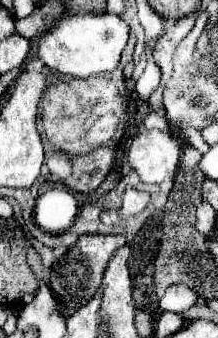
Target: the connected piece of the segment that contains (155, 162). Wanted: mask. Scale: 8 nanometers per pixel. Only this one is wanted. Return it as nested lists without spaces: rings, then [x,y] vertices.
[[[140,128],[128,146],[128,164],[134,172],[138,172],[144,184],[162,184],[164,180],[170,180],[176,174],[178,162],[182,156],[182,148],[184,148],[184,140],[178,134],[174,136],[162,130]]]

